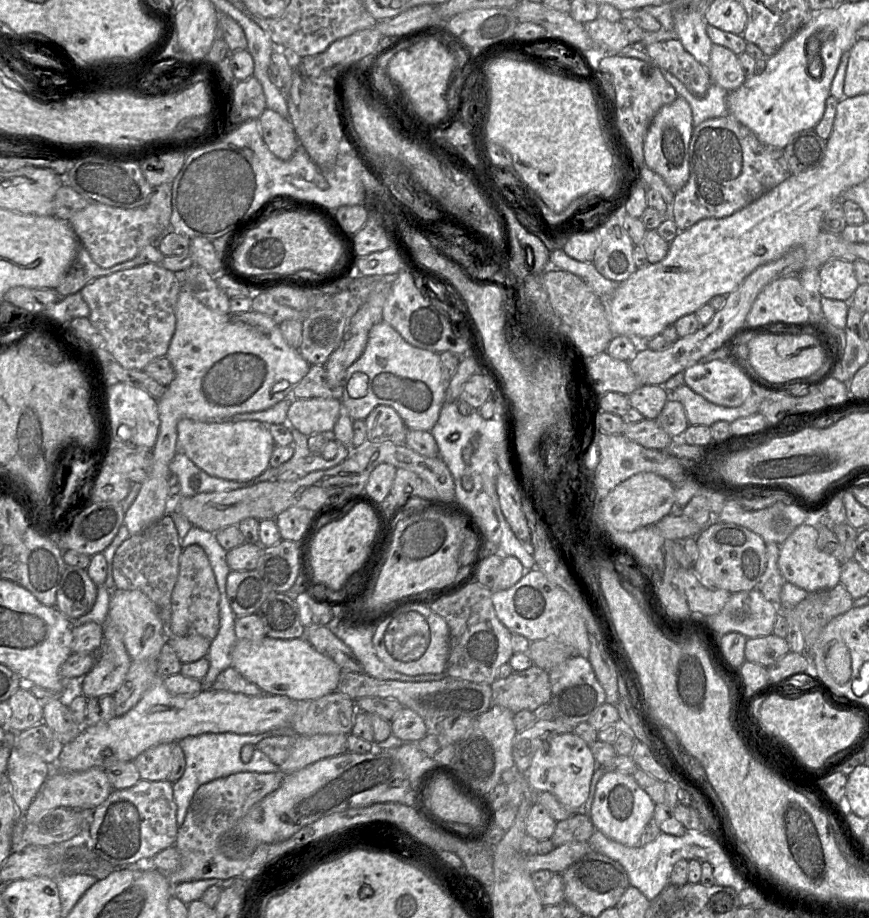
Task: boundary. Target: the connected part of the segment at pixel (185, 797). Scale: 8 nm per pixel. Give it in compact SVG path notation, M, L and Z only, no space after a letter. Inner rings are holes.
M279 727L261 734L204 733L196 736L187 736L176 742L181 746L185 755L185 771L173 783L173 797L177 805L176 821L178 828L183 824L193 795L201 785L238 772L276 773L280 771L279 767L257 748L257 744L267 737L291 736L295 734L290 727ZM247 744L253 746L253 754L248 762L243 762L240 753L242 747Z

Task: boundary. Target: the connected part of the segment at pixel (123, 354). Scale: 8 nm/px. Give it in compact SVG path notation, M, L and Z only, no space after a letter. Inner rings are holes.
M155 263L98 277L80 290L90 309L88 318L103 336L105 349L120 365L136 370L166 356L175 332L179 292L179 276Z

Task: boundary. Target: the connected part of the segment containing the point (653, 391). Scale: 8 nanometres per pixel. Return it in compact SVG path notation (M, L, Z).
M641 385L628 396L630 407L640 412L644 418L655 420L670 399L668 392L661 385Z

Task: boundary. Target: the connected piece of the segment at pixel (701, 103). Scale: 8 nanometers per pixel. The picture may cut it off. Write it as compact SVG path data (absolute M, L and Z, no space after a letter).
M660 69L664 78L673 86L677 94L683 97L692 110L693 128L710 118L725 116L728 113L728 91L715 83L711 83L702 98L692 95L684 84L665 69Z

